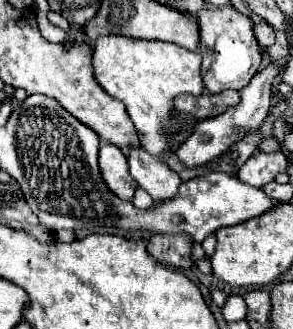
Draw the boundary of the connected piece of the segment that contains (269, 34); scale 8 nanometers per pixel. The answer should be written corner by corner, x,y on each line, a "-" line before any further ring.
267,22
255,24
255,38
261,48
269,48
271,44
275,44
275,32

